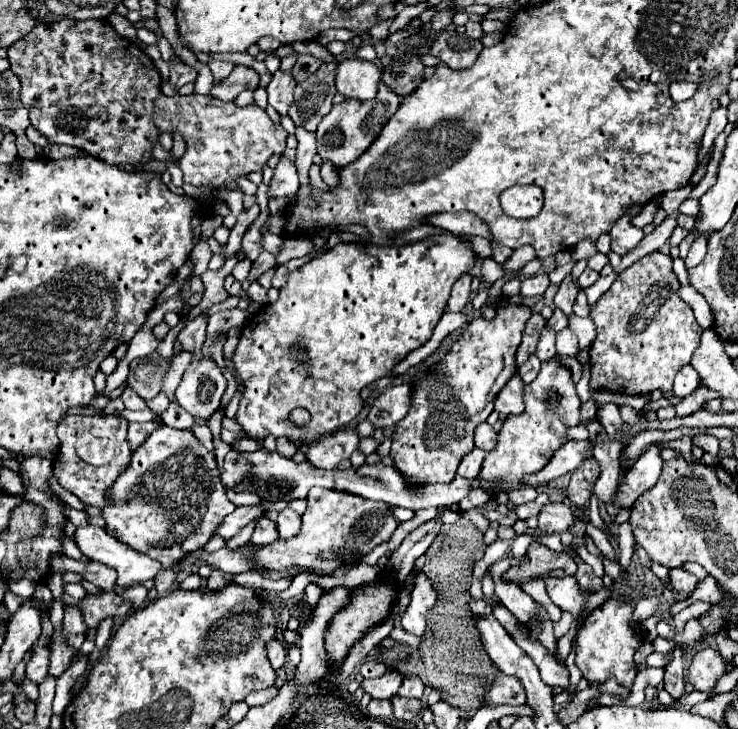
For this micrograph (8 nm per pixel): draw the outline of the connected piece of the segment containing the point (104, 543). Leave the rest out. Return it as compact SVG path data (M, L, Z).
M98 526L76 528L74 542L86 558L112 566L118 572L118 584L122 588L126 584L148 582L160 572L160 562L144 554L136 554L132 548L112 538L104 528Z

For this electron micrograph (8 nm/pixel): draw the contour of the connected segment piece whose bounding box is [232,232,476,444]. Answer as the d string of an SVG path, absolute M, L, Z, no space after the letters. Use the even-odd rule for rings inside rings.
M446 232L446 234L428 236L428 238L420 240L420 242L412 242L412 244L406 244L406 246L378 246L378 244L372 244L372 242L366 242L366 244L360 244L360 242L338 244L338 246L318 254L316 258L312 258L312 262L304 264L300 270L290 272L286 286L280 290L278 302L276 304L266 304L264 308L260 308L260 312L256 312L252 316L252 320L244 326L240 342L238 342L238 346L234 350L234 356L232 356L232 362L234 362L236 370L238 370L238 376L244 382L244 394L242 394L242 400L240 400L240 408L236 412L236 420L242 424L244 432L248 436L252 436L252 438L258 438L258 440L264 440L268 434L274 434L276 438L286 436L290 442L308 444L308 442L314 442L316 438L320 438L324 434L332 434L334 430L340 430L340 428L348 426L360 414L360 410L364 406L364 404L360 404L362 388L366 388L368 384L372 384L378 378L390 376L390 370L394 368L394 364L398 364L412 350L420 348L422 344L426 344L430 340L434 326L438 324L442 312L446 310L448 294L450 294L454 282L462 274L468 274L472 270L474 260L476 260L476 254L474 254L472 246L468 244L468 240L464 236L452 236L452 234ZM300 406L306 408L310 412L310 416L312 416L312 420L302 428L298 428L296 424L290 424L290 412L294 408L300 408Z

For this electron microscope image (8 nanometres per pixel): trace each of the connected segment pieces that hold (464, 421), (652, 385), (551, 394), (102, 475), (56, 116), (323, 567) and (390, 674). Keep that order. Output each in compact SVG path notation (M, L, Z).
M524 306L500 308L494 320L472 320L458 336L452 350L438 362L432 372L414 380L412 408L404 420L396 424L390 456L394 468L410 486L450 482L456 476L460 460L474 448L474 428L490 416L490 388L498 376L502 382L516 374L514 354L520 346L522 330L532 312Z
M648 254L620 272L610 290L602 294L592 308L590 318L596 324L596 340L590 346L592 390L622 394L648 394L652 390L662 390L668 394L672 390L676 372L690 362L694 350L700 346L702 328L696 324L692 308L678 296L678 278L672 270L672 258L664 254Z
M554 356L542 362L542 368L534 382L524 388L526 410L518 416L508 416L498 434L498 444L486 454L480 478L488 482L502 482L502 488L494 488L490 494L510 492L520 488L520 478L542 470L552 454L566 442L566 428L580 424L580 398L576 394L570 370Z
M66 416L56 428L60 448L54 458L54 476L62 488L76 494L84 504L104 508L104 490L112 486L132 456L126 440L128 420L122 416Z
M62 18L60 22L50 22L44 26L36 26L36 30L32 30L32 34L28 34L28 38L20 38L20 42L14 42L12 48L8 48L8 62L10 62L10 70L18 76L20 80L20 102L24 104L24 108L30 114L30 122L32 126L50 142L50 144L68 144L68 146L76 146L80 150L84 150L86 154L100 158L106 164L142 164L146 160L146 152L148 152L148 162L152 160L152 146L158 140L160 132L182 132L184 140L186 140L186 151L178 163L182 170L183 180L186 184L192 186L212 186L214 190L218 190L222 184L230 182L230 180L238 180L240 176L246 176L250 172L262 170L262 166L268 162L268 158L272 154L282 154L286 148L286 136L288 132L282 126L276 126L270 116L266 114L266 110L250 104L244 108L238 108L234 102L222 102L216 100L212 96L202 96L202 94L190 94L190 96L162 96L160 92L160 74L154 68L154 62L144 54L144 50L140 46L136 46L130 40L124 40L116 34L116 30L112 30L112 26L106 20L86 20L86 22L78 22L78 20L66 20Z
M312 488L308 492L308 508L302 514L302 526L294 538L276 540L268 546L254 548L254 564L264 570L284 570L298 566L316 576L332 576L338 568L358 562L370 554L378 544L388 542L398 522L384 502L368 502L352 494L338 494L334 490Z
M388 670L384 676L374 680L364 680L362 688L372 694L372 698L392 698L404 680L402 670Z

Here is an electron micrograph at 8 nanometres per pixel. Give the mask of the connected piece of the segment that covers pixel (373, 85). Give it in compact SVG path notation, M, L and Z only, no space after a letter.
M348 58L338 64L336 70L336 88L346 98L372 100L380 84L380 68L374 62Z

